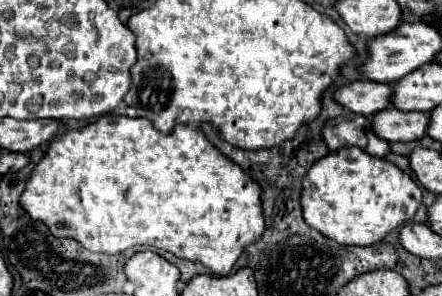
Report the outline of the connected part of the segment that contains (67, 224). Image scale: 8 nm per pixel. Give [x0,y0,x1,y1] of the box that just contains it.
[21,114,265,276]

